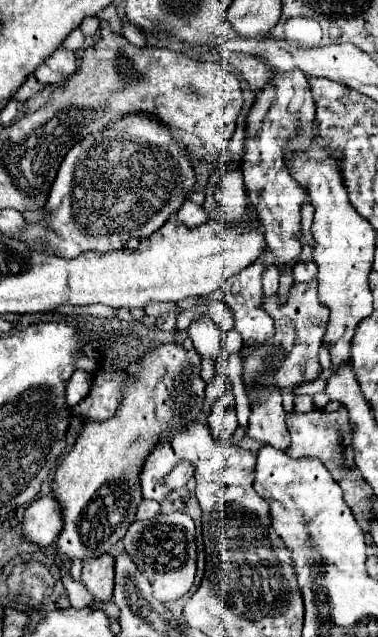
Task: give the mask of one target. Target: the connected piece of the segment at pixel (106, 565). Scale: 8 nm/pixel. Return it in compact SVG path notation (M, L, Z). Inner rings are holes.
M102 555L82 563L82 583L98 601L110 601L114 589L114 557Z

